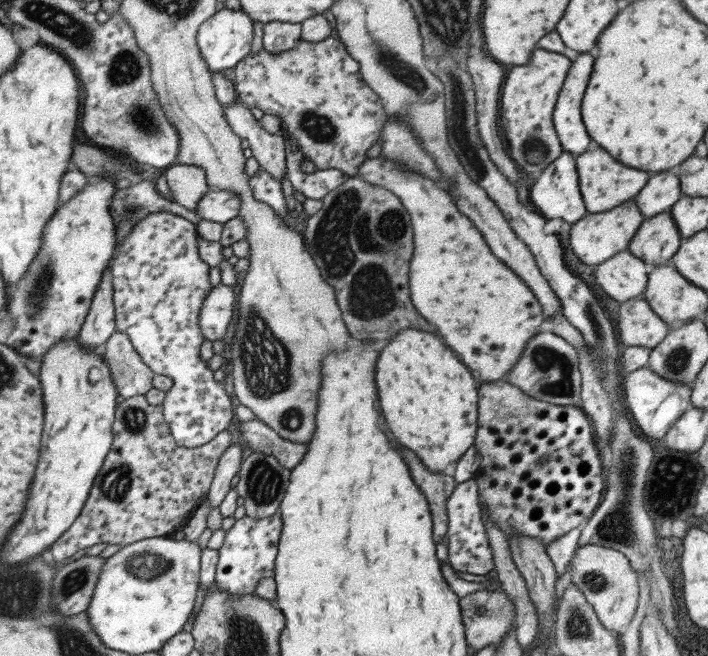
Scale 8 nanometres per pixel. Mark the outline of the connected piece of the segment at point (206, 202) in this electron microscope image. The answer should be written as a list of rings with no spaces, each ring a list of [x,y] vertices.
[[[209,190],[198,200],[193,211],[203,220],[219,222],[236,218],[240,204],[238,196],[228,190]]]

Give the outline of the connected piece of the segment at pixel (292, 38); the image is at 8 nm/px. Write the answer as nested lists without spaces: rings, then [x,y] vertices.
[[[271,21],[263,24],[262,48],[271,54],[277,54],[293,48],[300,40],[300,24]]]

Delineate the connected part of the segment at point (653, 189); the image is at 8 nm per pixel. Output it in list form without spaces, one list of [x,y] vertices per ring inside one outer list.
[[[661,172],[649,178],[643,190],[633,198],[636,207],[644,219],[649,219],[661,212],[669,211],[674,202],[681,196],[677,178],[669,172]]]

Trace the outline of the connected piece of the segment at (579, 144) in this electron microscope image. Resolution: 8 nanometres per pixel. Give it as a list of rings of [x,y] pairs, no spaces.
[[[585,53],[579,54],[571,62],[569,74],[565,76],[552,113],[560,148],[573,156],[583,154],[591,148],[591,140],[579,118],[579,104],[592,71],[593,61],[593,58]]]

